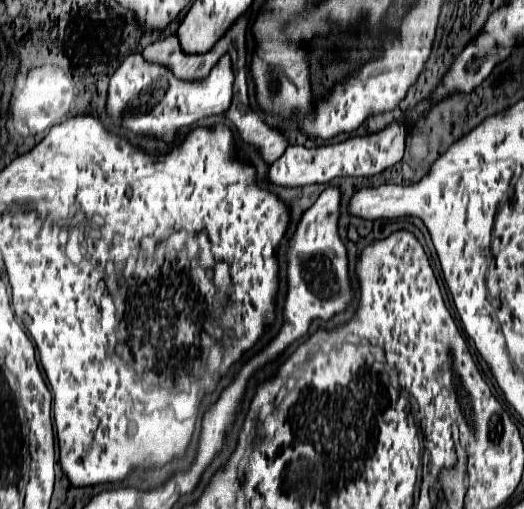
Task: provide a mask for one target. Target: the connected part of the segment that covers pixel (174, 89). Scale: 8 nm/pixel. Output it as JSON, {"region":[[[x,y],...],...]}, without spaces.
{"region":[[[139,52],[129,54],[115,70],[107,90],[107,114],[115,130],[131,130],[135,136],[149,136],[165,144],[173,144],[181,134],[199,120],[223,114],[231,102],[233,70],[229,56],[223,56],[201,84],[181,82],[159,64],[147,64]]]}

